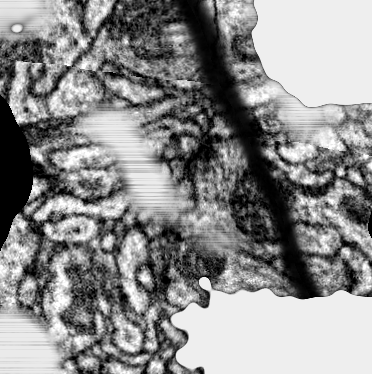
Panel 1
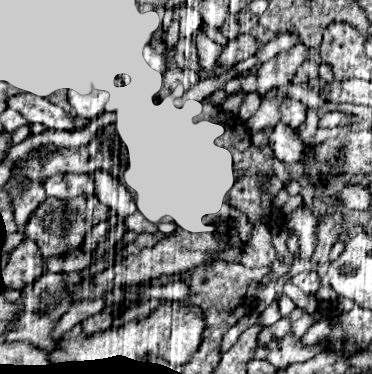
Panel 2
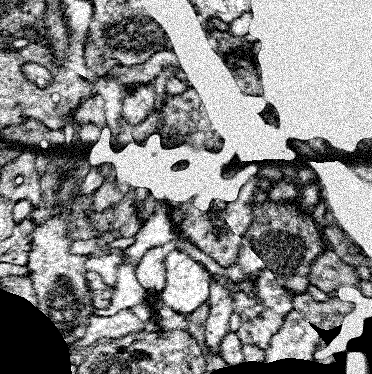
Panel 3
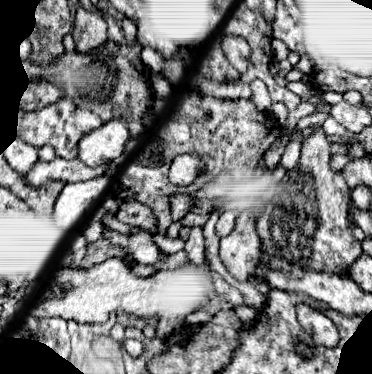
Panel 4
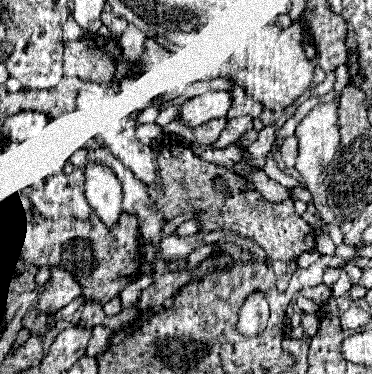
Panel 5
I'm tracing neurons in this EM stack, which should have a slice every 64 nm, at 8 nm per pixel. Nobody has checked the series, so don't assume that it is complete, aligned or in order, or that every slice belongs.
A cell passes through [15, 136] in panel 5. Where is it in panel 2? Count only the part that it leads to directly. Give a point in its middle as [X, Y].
[11, 120]

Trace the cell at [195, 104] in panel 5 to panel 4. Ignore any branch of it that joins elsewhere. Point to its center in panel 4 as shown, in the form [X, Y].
[145, 252]

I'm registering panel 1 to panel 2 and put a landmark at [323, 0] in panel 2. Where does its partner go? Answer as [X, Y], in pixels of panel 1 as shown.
[126, 45]

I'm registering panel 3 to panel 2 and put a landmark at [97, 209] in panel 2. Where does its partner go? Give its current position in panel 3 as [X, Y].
[260, 218]

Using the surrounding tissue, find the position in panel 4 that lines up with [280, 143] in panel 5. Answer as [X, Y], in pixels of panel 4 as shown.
[210, 234]

